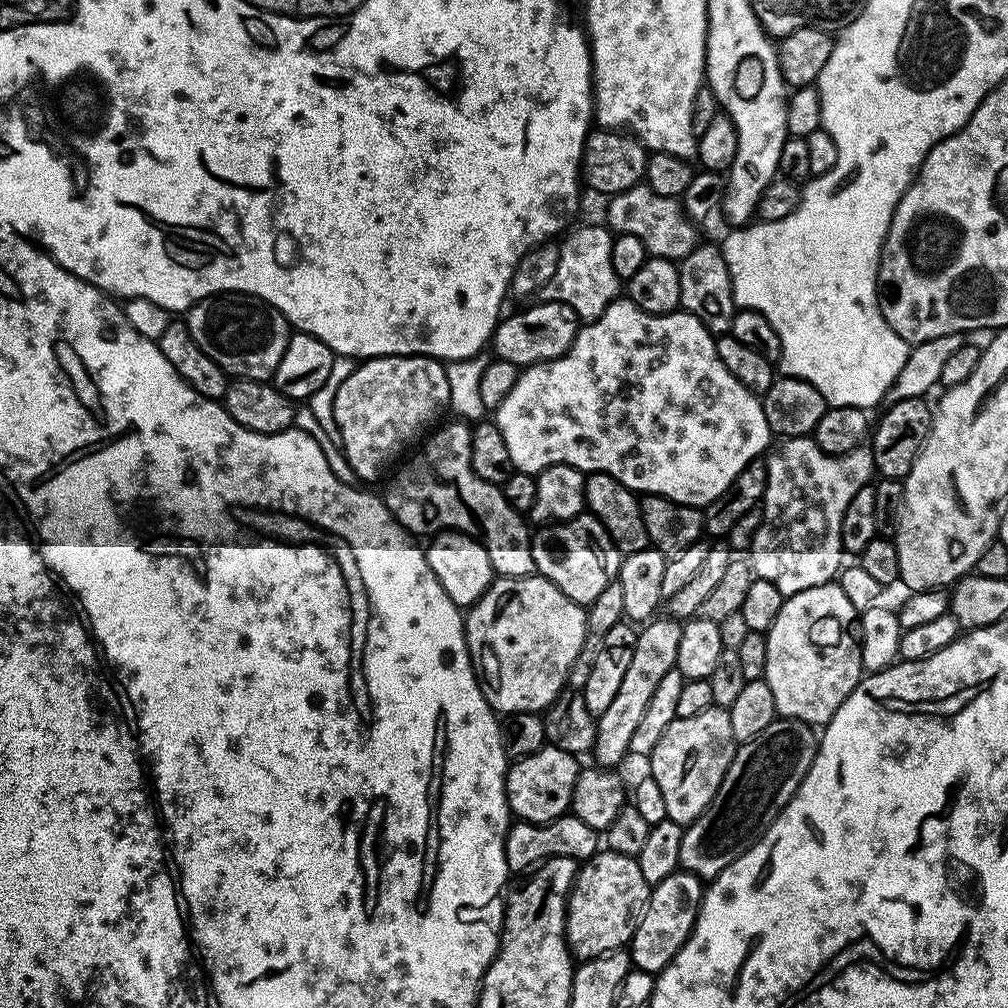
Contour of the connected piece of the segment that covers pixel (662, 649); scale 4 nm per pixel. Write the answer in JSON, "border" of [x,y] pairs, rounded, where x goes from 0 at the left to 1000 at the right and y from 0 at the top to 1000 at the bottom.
{"border":[[[659,609],[642,616],[632,626],[629,649],[613,689],[605,695],[605,701],[597,704],[597,708],[591,711],[591,731],[586,749],[591,750],[590,757],[594,761],[610,763],[615,760],[611,758],[617,757],[619,750],[624,749],[625,731],[629,724],[633,724],[633,716],[637,716],[637,708],[641,708],[641,700],[645,700],[649,685],[653,685],[653,677],[657,677],[657,672],[665,669],[665,665],[671,661],[673,636],[677,634],[678,624],[676,616]]]}

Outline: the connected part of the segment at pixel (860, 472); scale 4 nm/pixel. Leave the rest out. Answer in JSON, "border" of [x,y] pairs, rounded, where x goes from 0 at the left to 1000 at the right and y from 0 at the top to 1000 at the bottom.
{"border":[[[784,433],[773,439],[760,452],[760,486],[752,530],[748,530],[744,545],[744,559],[753,574],[768,577],[781,593],[796,585],[804,585],[804,581],[824,579],[830,574],[839,556],[835,542],[835,513],[839,510],[839,502],[843,502],[843,494],[847,494],[855,482],[866,479],[869,459],[861,442],[848,444],[834,452],[824,452],[812,443],[809,436],[800,433]]]}

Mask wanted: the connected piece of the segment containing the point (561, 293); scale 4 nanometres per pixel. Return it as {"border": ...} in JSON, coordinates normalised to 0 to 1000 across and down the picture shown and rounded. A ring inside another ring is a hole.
{"border":[[[598,221],[595,222],[579,222],[571,227],[568,225],[559,235],[560,242],[555,243],[554,268],[550,268],[550,276],[542,280],[539,288],[543,297],[557,298],[565,304],[577,319],[592,317],[597,308],[601,308],[601,304],[605,304],[605,300],[613,297],[617,290],[617,279],[606,259],[609,234]]]}

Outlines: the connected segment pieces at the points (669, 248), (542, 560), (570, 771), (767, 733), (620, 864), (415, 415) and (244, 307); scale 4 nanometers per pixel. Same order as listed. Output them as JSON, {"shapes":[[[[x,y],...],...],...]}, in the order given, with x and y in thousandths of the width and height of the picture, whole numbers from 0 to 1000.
{"shapes":[[[[636,181],[625,188],[617,188],[602,201],[602,225],[611,232],[629,232],[629,236],[637,236],[644,254],[674,260],[681,256],[681,252],[689,248],[692,241],[691,223],[679,211],[674,197],[649,192],[649,188],[645,188],[643,183]]],[[[576,510],[559,520],[541,520],[528,528],[528,549],[532,567],[554,581],[562,593],[582,601],[615,570],[617,549],[611,545],[605,530],[586,510]]],[[[541,740],[522,748],[522,752],[508,754],[504,759],[504,771],[500,777],[504,805],[512,813],[531,817],[545,817],[566,803],[569,776],[573,776],[576,755],[562,744]]],[[[772,712],[752,732],[739,734],[731,741],[728,752],[724,756],[724,764],[720,764],[720,772],[716,772],[716,780],[712,780],[712,788],[700,800],[700,804],[688,814],[682,818],[677,831],[675,844],[675,861],[688,867],[696,875],[710,872],[724,855],[728,855],[742,842],[743,837],[750,837],[754,829],[768,815],[768,812],[784,796],[786,789],[792,784],[796,772],[804,764],[810,751],[812,741],[812,726],[809,721],[795,714]]],[[[602,843],[592,844],[591,848],[574,858],[571,873],[563,887],[563,910],[560,920],[560,929],[563,933],[563,942],[572,953],[587,952],[590,948],[600,948],[603,944],[616,943],[626,938],[627,928],[637,911],[643,897],[645,878],[637,871],[637,863],[631,850],[613,847]]],[[[375,353],[354,360],[347,375],[335,383],[335,391],[331,395],[331,419],[337,428],[335,439],[341,445],[341,455],[351,466],[354,477],[375,475],[377,467],[388,456],[398,455],[397,447],[401,440],[412,441],[445,405],[444,367],[436,357],[430,357],[427,353]]],[[[216,290],[213,294],[200,296],[187,307],[185,320],[192,339],[200,343],[200,351],[212,355],[212,359],[216,359],[216,363],[220,363],[227,374],[235,377],[269,378],[270,372],[276,367],[276,359],[280,359],[280,351],[284,349],[288,332],[286,317],[276,307],[242,290]]]]}

